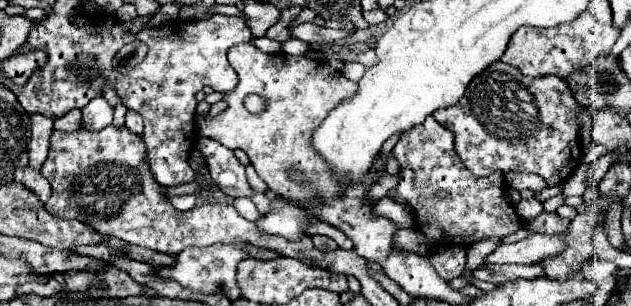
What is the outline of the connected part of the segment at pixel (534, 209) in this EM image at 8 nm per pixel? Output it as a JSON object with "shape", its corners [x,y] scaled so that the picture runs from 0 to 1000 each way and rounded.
{"shape":[[[845,641],[840,650],[826,654],[816,673],[816,686],[826,716],[832,722],[842,719],[861,690],[861,660]]]}

